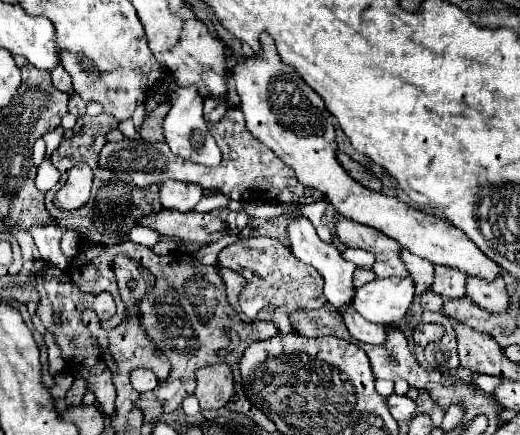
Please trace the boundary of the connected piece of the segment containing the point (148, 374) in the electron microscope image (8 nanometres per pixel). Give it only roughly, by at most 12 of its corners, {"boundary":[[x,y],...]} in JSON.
{"boundary":[[134,369],[130,381],[138,393],[152,391],[158,377],[148,369]]}

